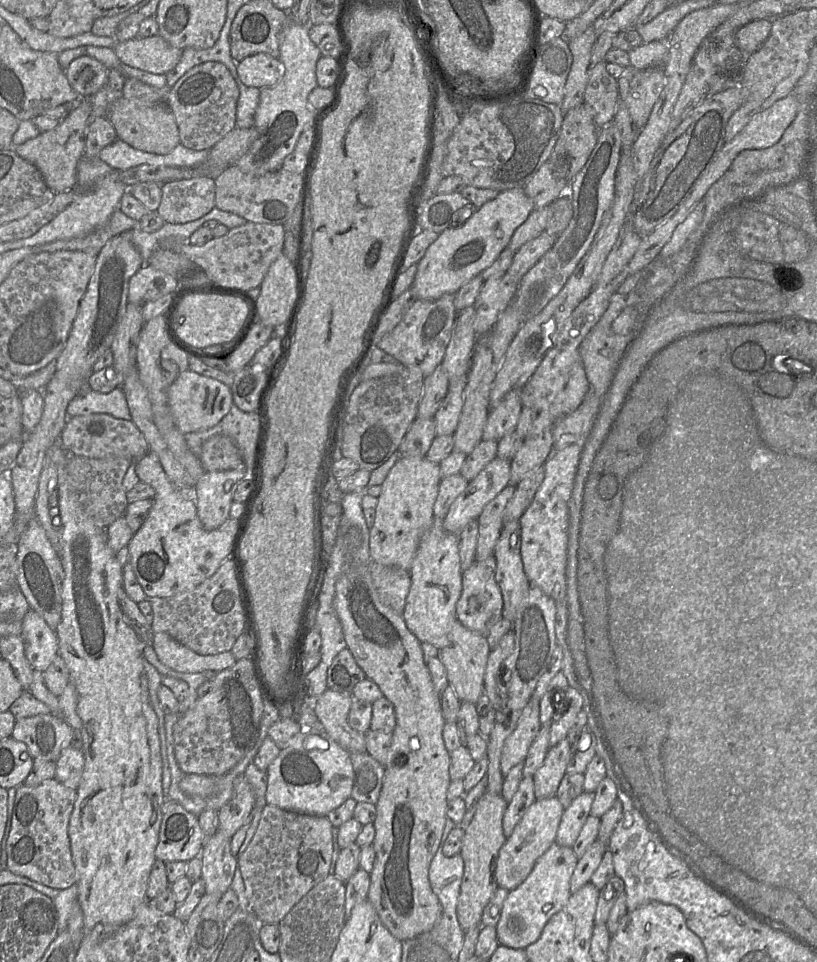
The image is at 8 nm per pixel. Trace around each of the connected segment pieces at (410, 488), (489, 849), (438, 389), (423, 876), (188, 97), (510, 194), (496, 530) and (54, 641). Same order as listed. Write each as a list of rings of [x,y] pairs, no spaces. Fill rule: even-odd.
[[[426,456],[398,459],[381,485],[376,517],[370,530],[372,561],[409,571],[422,537],[435,523],[433,507],[440,481],[440,465]]]
[[[485,792],[479,799],[475,814],[465,829],[460,850],[464,861],[464,874],[457,903],[457,919],[465,932],[482,926],[483,910],[498,887],[495,880],[495,864],[499,850],[507,839],[503,833],[503,816],[507,804],[501,794]]]
[[[440,364],[432,374],[424,379],[423,392],[417,411],[418,418],[434,418],[448,392],[448,386],[448,375]]]
[[[349,569],[341,575],[335,585],[334,608],[342,625],[347,648],[364,671],[366,678],[374,681],[384,697],[394,706],[396,726],[386,760],[385,774],[379,799],[376,803],[377,816],[374,821],[376,853],[374,867],[370,873],[368,900],[376,910],[382,924],[398,940],[412,939],[429,931],[442,913],[441,903],[431,889],[428,872],[437,852],[447,814],[447,789],[450,753],[443,740],[446,723],[441,709],[440,695],[435,690],[430,672],[424,662],[421,642],[408,629],[403,615],[384,604],[367,569]],[[399,756],[407,757],[404,765],[396,765]]]
[[[208,61],[191,68],[171,87],[166,100],[175,116],[180,143],[193,150],[210,150],[236,128],[238,98],[238,85],[224,64]]]
[[[523,187],[501,191],[498,196],[487,201],[470,217],[466,215],[459,219],[457,225],[452,225],[440,233],[429,246],[424,257],[417,264],[417,273],[409,288],[416,299],[433,301],[444,294],[455,294],[466,282],[490,267],[500,253],[508,246],[515,230],[522,225],[535,209],[533,201],[525,194]]]
[[[508,485],[483,509],[478,520],[476,561],[494,556],[495,547],[503,528],[503,515],[514,492],[515,486]]]
[[[30,609],[23,617],[20,637],[30,665],[33,669],[45,671],[58,655],[58,639],[55,631],[37,612]]]

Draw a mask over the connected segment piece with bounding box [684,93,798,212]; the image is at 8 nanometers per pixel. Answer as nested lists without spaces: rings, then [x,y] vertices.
[[[790,93],[775,101],[768,108],[754,115],[742,131],[740,131],[732,140],[725,143],[705,174],[702,176],[692,194],[684,202],[685,209],[690,212],[694,206],[703,199],[710,186],[727,171],[739,152],[745,149],[767,148],[777,143],[781,139],[786,128],[794,119],[797,111],[798,101],[796,97]]]

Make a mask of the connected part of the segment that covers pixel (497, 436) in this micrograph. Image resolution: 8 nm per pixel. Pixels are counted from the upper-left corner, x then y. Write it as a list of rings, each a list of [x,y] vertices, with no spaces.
[[[521,388],[512,389],[496,407],[490,409],[482,439],[499,441],[516,429],[522,409],[520,398]]]

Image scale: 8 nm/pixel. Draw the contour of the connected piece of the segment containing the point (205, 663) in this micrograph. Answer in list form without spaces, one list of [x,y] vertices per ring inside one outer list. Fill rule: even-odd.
[[[157,632],[152,644],[159,660],[181,673],[220,672],[232,667],[237,660],[231,651],[213,655],[199,655],[166,632]]]

